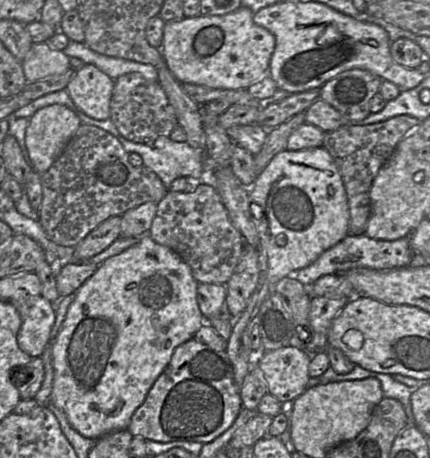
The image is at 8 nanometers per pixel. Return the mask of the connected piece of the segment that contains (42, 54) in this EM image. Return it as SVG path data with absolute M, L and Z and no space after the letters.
M46 42L32 44L23 59L22 70L27 83L43 80L47 77L58 76L70 69L70 57L61 50L49 47Z

